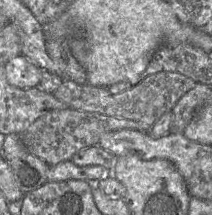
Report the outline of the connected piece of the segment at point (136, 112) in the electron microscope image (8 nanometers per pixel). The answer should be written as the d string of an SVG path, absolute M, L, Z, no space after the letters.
M162 71L145 77L138 84L119 94L111 94L108 87L80 85L64 80L53 95L71 109L133 120L139 125L140 131L148 132L163 114L172 112L178 100L196 84L193 79L180 73Z

